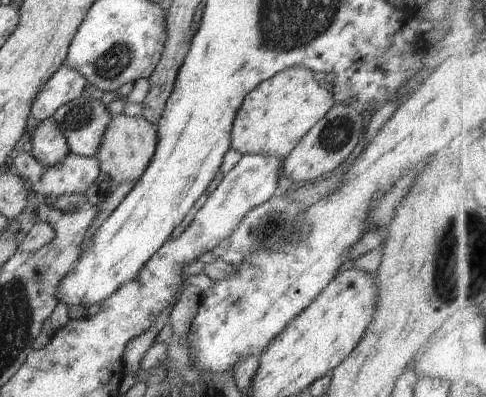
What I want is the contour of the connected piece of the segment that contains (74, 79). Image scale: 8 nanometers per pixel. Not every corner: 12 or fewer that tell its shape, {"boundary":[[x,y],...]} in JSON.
{"boundary":[[60,66],[32,101],[36,124],[82,98],[87,84]]}

